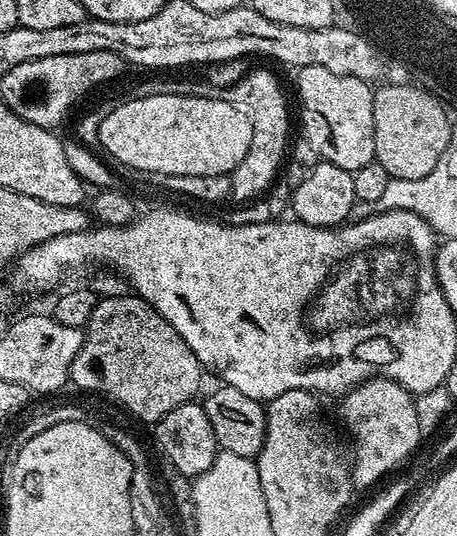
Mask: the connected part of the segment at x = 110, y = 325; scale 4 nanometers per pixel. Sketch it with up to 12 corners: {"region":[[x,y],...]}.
{"region":[[137,294],[105,296],[71,385],[138,420],[195,399],[202,363]]}

